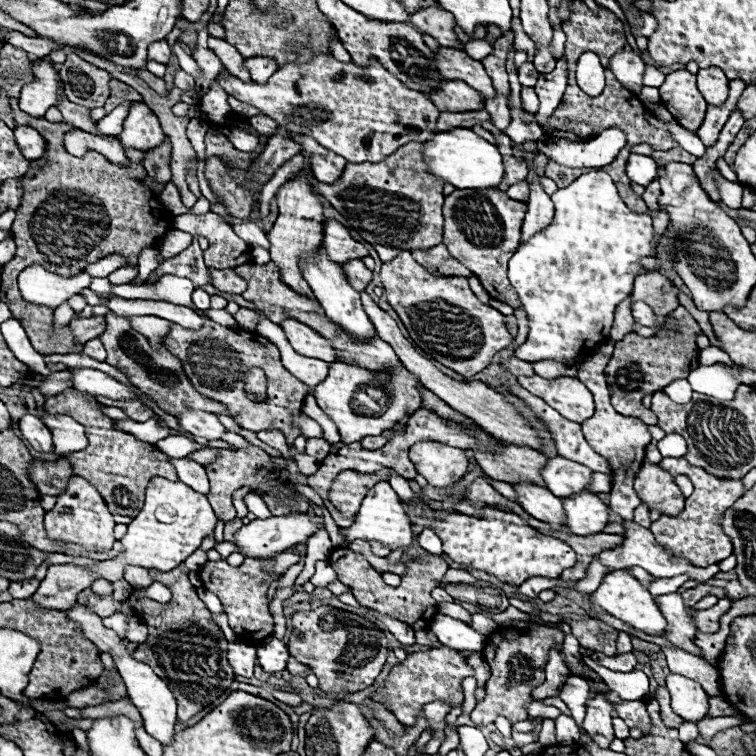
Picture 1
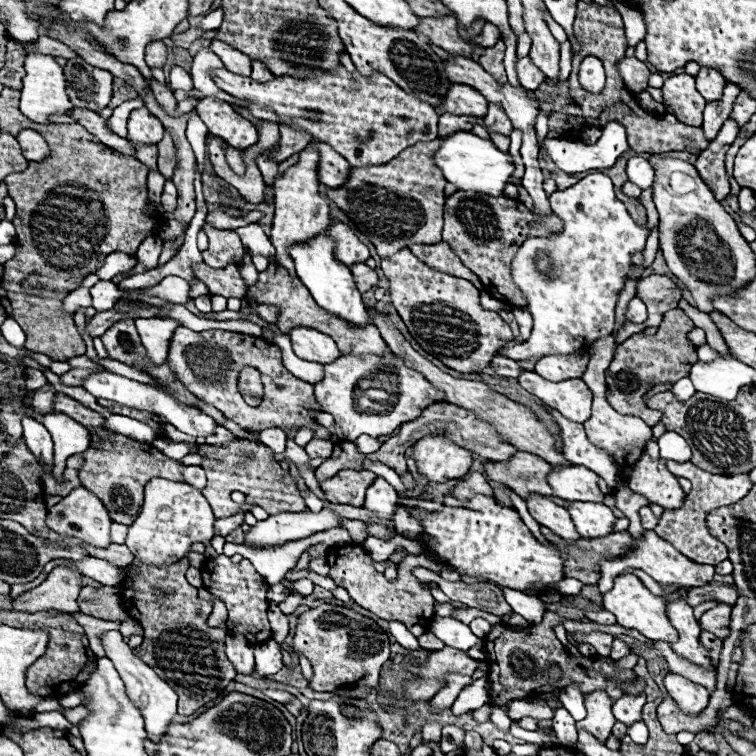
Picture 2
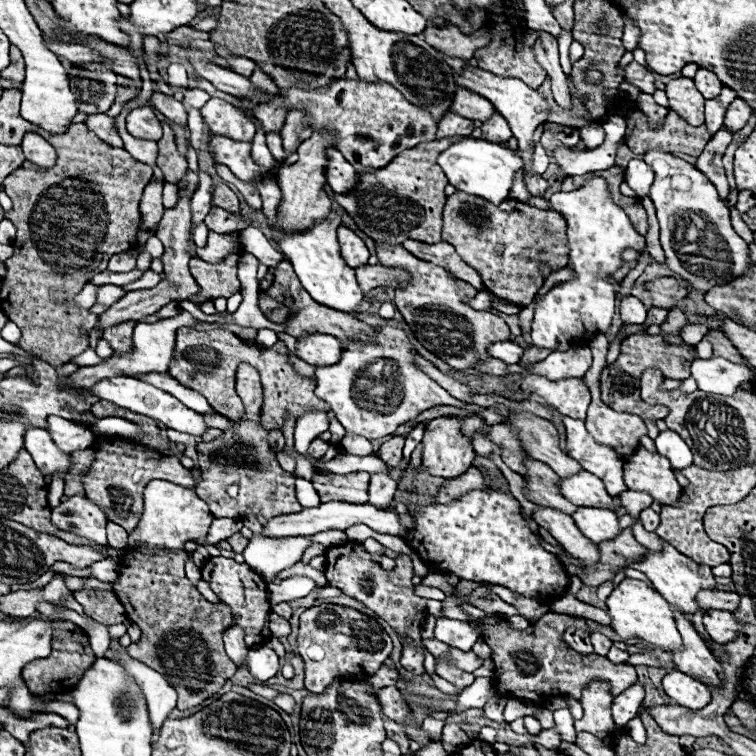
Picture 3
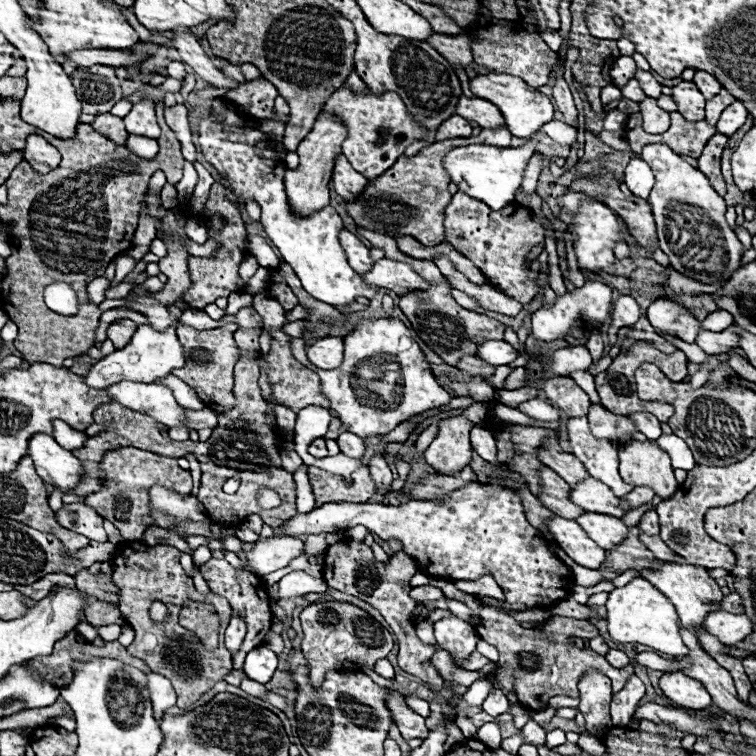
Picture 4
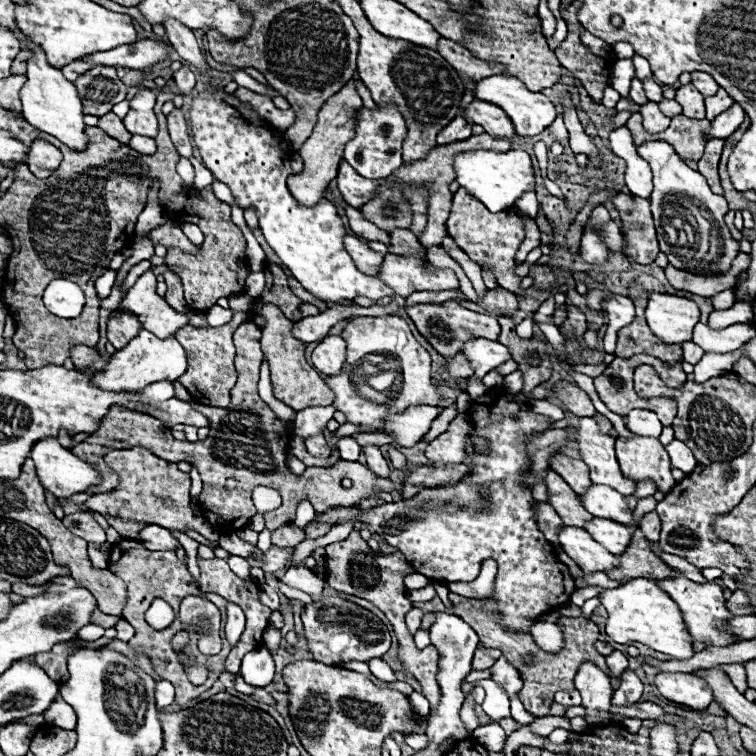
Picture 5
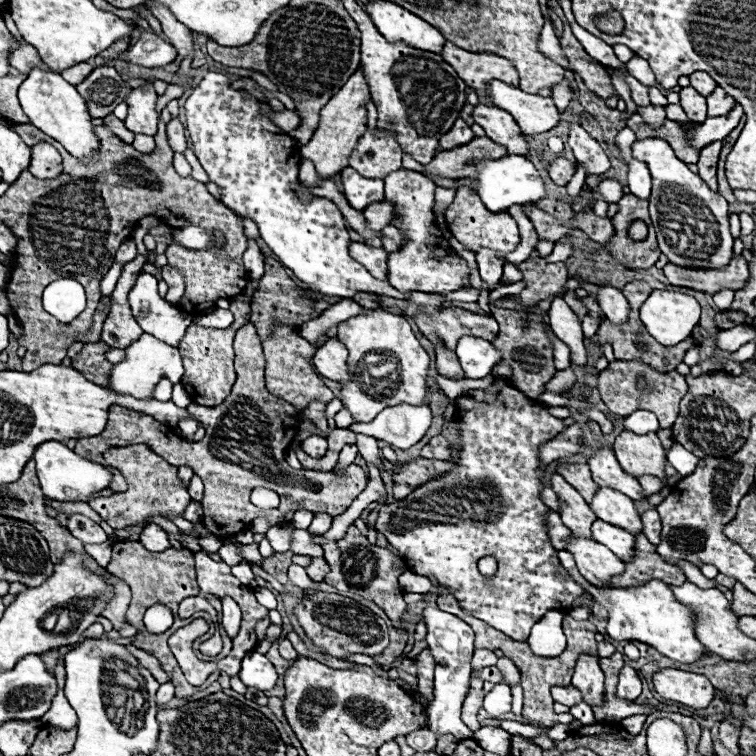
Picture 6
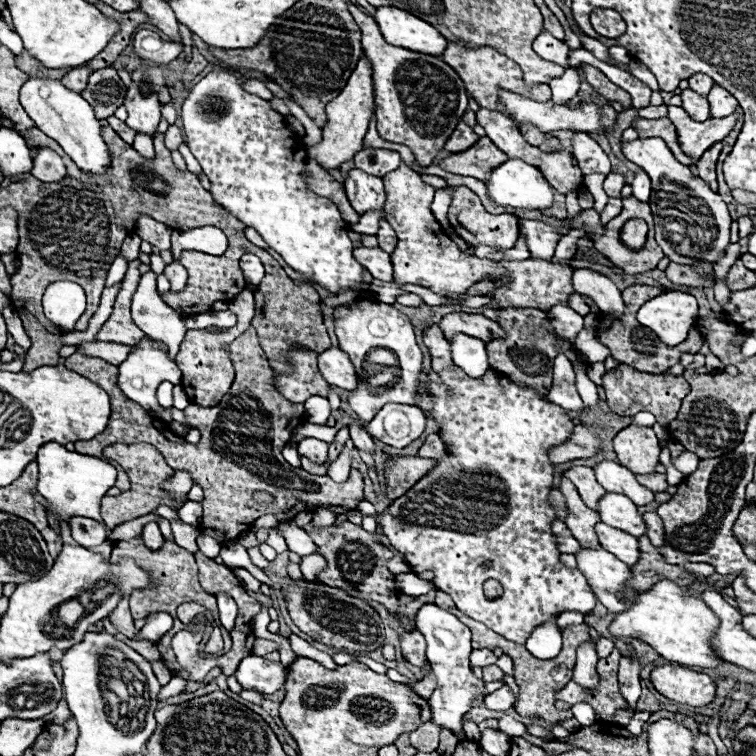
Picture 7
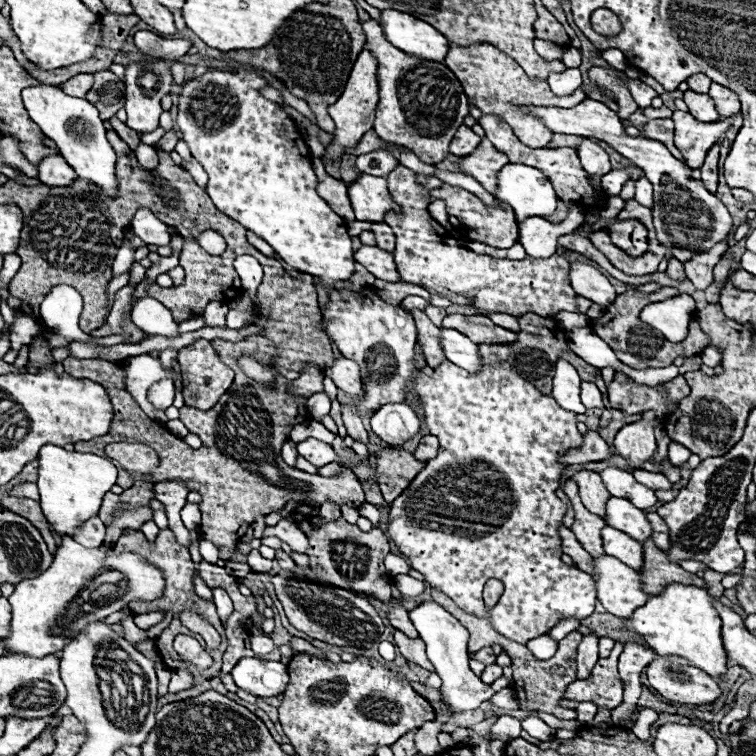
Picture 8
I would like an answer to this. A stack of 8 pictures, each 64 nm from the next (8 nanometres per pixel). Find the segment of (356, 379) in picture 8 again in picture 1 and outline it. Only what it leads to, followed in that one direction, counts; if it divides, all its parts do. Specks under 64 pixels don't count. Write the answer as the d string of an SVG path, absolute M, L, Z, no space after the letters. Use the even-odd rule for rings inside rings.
M284 320L282 330L286 332L292 348L308 358L318 358L324 362L334 362L336 360L336 348L322 338L320 334L316 334L312 328L296 322L296 320Z

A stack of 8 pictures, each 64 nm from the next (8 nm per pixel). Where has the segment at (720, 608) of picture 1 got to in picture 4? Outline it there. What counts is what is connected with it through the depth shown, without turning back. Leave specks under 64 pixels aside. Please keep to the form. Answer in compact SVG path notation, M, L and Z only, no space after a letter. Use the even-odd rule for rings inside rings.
M714 612L706 618L706 628L712 636L716 636L722 644L736 644L748 634L752 634L754 624L744 614L730 614L730 612Z

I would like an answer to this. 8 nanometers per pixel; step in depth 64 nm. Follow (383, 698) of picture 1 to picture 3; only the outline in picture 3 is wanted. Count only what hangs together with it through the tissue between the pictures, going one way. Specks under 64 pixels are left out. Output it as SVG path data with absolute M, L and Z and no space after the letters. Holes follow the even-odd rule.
M450 648L450 662L466 672L474 672L476 668L480 668L484 664L484 660L478 658L474 652L460 652L454 648Z

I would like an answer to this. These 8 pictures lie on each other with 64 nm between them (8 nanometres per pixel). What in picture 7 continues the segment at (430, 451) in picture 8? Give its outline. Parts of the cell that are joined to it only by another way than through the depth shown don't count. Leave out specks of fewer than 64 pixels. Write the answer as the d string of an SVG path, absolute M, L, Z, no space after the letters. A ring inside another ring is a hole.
M430 434L418 452L420 458L442 458L444 454L446 454L446 450L444 450L444 444L438 434Z

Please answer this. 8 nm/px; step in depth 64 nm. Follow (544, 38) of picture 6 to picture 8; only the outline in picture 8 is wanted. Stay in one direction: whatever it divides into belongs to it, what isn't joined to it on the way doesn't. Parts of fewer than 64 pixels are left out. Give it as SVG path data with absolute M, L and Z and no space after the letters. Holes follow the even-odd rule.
M536 40L534 48L546 60L562 60L562 54L564 54L564 48L560 48L548 40Z

